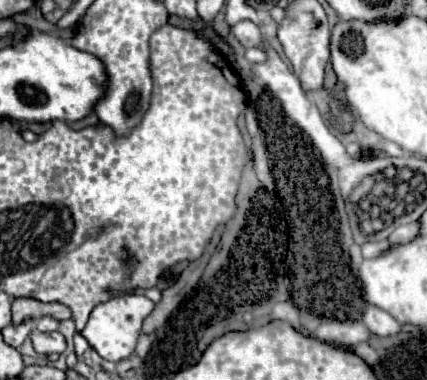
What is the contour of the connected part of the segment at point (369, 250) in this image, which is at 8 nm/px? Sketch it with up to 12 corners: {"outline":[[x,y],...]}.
{"outline":[[368,242],[362,246],[364,258],[384,254],[390,244],[384,242]]}

